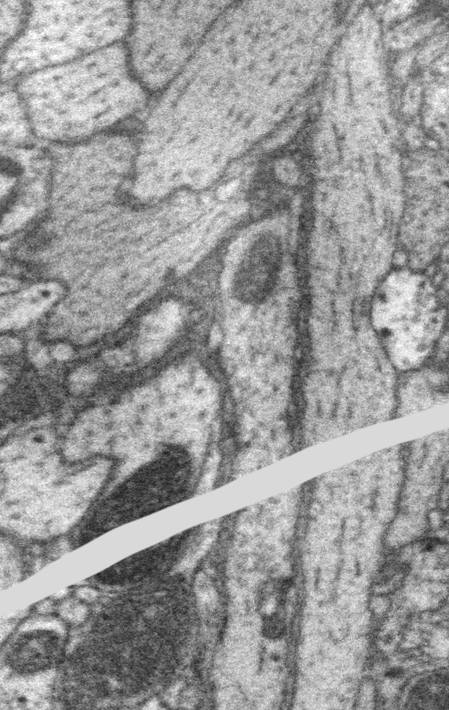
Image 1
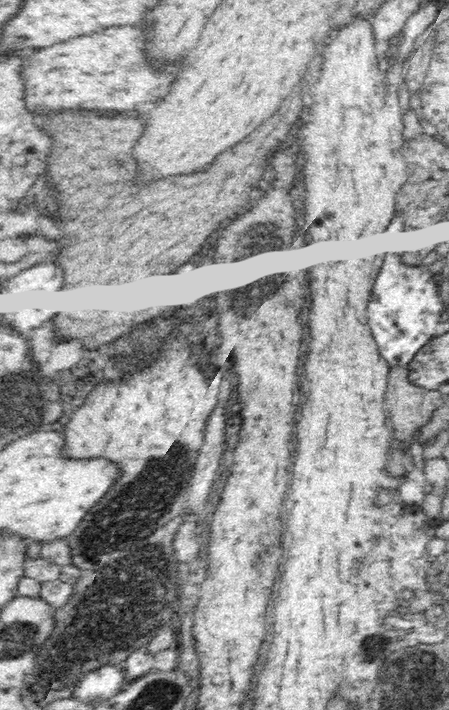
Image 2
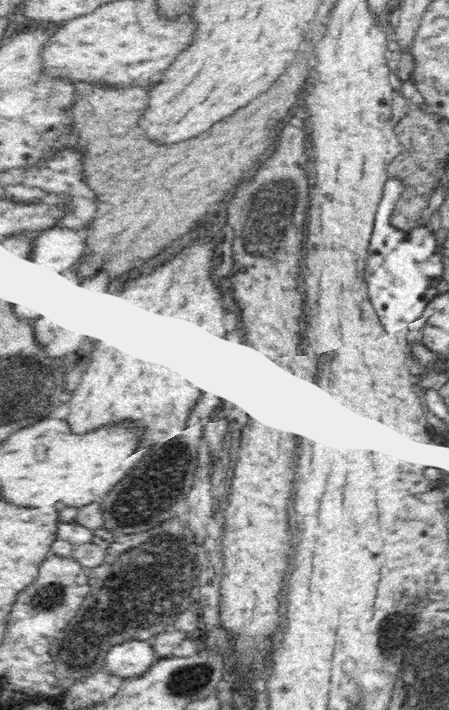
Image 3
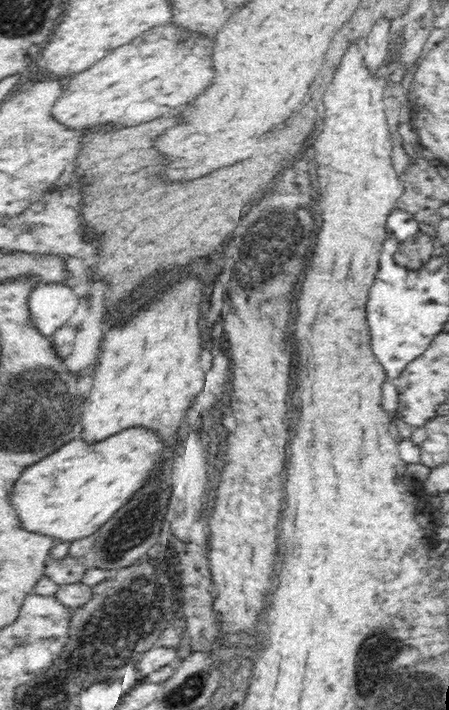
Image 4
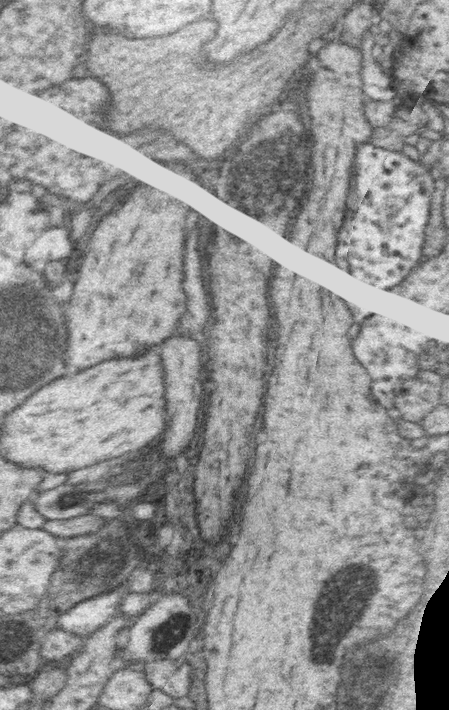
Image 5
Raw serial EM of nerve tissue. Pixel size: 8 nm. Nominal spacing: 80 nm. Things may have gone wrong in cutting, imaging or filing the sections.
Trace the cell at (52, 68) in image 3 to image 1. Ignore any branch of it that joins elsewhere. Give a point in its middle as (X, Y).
(69, 103)

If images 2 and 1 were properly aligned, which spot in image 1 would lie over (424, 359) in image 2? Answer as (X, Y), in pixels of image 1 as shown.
(433, 366)

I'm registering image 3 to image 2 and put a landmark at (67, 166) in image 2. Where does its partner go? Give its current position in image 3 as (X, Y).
(75, 141)

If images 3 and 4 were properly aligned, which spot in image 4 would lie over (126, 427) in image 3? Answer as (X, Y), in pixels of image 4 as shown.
(127, 446)

